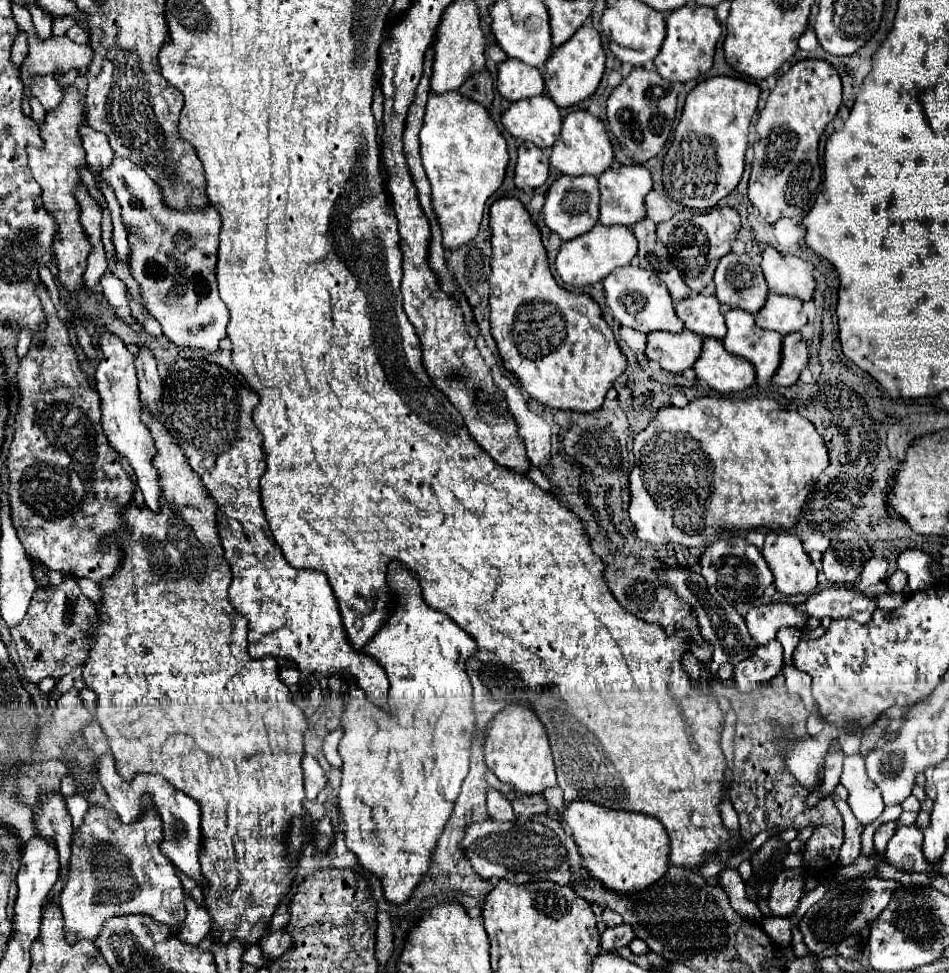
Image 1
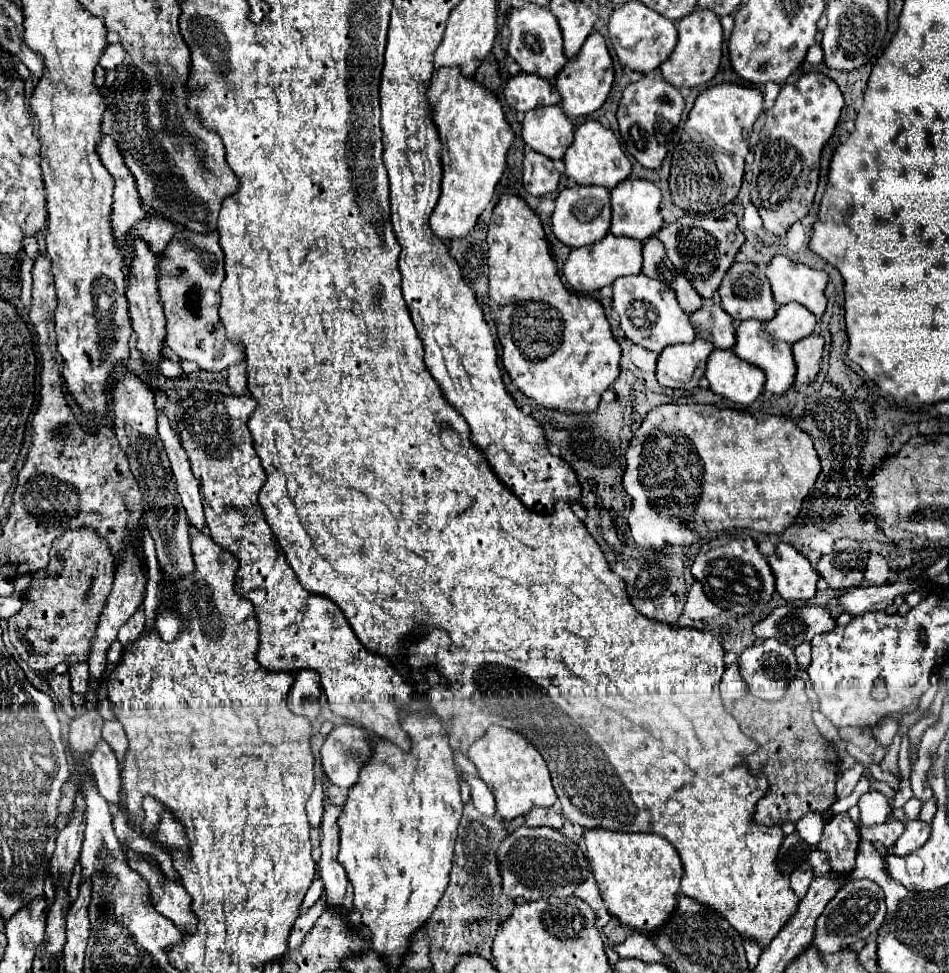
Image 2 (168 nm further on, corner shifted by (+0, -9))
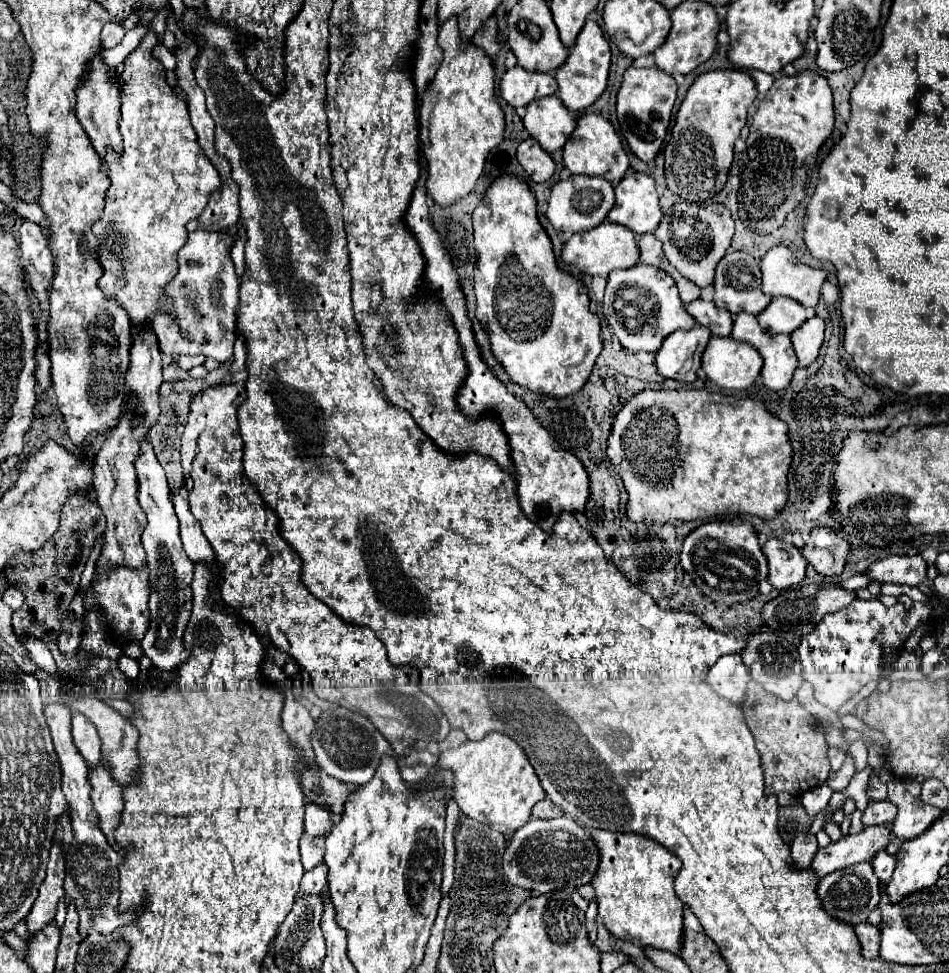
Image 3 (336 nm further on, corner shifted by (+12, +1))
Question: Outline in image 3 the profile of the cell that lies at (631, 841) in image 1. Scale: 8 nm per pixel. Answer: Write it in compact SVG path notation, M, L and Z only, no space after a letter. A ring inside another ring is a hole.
M593 830L593 840L597 842L601 850L601 866L597 870L597 878L593 878L591 886L597 894L599 904L599 918L605 924L605 928L639 948L659 948L673 954L679 954L683 946L683 908L685 904L679 900L673 888L673 880L681 870L681 860L671 854L669 850L661 848L661 844L637 836L637 834L619 834L619 832L607 832L607 830Z

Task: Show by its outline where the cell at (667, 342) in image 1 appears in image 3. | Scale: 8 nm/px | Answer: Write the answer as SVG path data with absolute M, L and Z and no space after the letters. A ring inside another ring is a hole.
M699 324L691 330L673 332L657 352L659 374L679 382L693 382L701 368L701 356L709 338L711 332Z

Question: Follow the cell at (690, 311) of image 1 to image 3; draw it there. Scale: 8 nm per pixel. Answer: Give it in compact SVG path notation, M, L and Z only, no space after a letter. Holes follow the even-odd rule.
M695 300L685 306L687 312L697 320L697 324L709 328L715 336L729 336L733 328L733 316L727 310L719 310L713 302Z

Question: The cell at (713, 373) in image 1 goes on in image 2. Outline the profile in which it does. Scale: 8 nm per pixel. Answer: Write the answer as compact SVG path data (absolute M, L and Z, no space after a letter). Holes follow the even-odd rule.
M713 348L707 360L705 378L715 394L737 404L755 402L765 384L765 374L761 368L739 360L733 350L717 348Z

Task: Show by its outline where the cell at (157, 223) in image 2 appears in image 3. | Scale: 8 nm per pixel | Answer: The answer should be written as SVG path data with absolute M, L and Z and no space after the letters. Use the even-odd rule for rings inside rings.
M147 32L141 44L125 58L121 84L121 120L119 130L123 134L123 150L115 152L107 148L105 164L111 180L111 188L105 198L103 216L93 222L91 232L97 236L97 256L103 268L99 286L107 298L113 298L131 316L133 326L151 326L157 310L173 314L173 302L165 296L165 286L177 274L177 252L187 242L187 222L195 220L207 206L209 196L219 190L221 178L215 166L205 158L197 144L197 134L189 120L187 102L179 98L173 88L165 82L163 64L151 54L159 44L155 32Z

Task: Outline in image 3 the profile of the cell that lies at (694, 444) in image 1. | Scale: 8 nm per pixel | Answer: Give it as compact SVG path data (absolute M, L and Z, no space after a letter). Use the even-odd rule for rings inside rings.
M643 390L635 394L615 416L607 456L615 468L615 472L621 476L625 490L629 494L627 504L627 516L631 522L645 522L645 524L675 524L685 520L701 520L707 522L715 516L733 516L733 514L751 514L765 520L775 518L781 508L787 502L787 470L793 456L793 446L787 438L787 424L781 422L777 416L773 416L765 406L751 398L735 398L725 394L711 394L707 390Z

